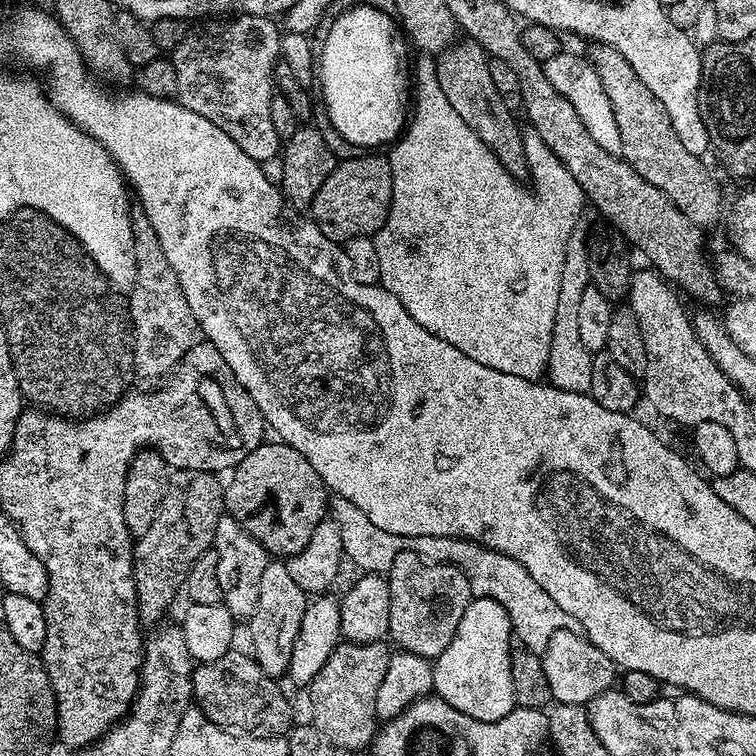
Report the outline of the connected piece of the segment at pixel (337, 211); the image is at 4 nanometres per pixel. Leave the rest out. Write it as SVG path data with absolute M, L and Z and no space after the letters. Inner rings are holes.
M356 154L339 161L312 199L310 218L326 238L337 242L359 236L375 237L376 231L386 222L392 205L392 167L388 156L360 155L364 156Z

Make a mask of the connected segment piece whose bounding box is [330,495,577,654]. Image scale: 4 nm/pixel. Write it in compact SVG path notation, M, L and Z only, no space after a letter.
M338 495L331 497L330 519L338 526L338 530L342 534L342 546L347 563L349 565L352 563L354 567L360 568L356 570L361 573L387 573L394 558L398 558L398 554L403 552L421 556L423 560L429 560L431 564L453 564L458 570L462 570L462 574L466 574L466 582L470 582L470 590L477 601L488 600L487 602L500 604L504 607L512 623L512 635L521 648L528 648L532 652L542 654L546 650L550 638L554 638L554 634L558 634L558 630L577 627L574 618L570 618L570 614L566 614L566 610L562 610L562 606L558 606L558 602L554 602L554 598L550 598L550 594L546 594L546 590L542 590L542 586L538 586L538 582L534 582L534 578L530 578L526 566L522 566L522 562L514 562L514 558L510 558L506 554L483 548L482 545L473 544L470 540L459 540L456 536L399 536L390 534L386 530L378 530L378 526L374 526L374 522L370 522L366 518L366 514L362 514L362 510L358 510L358 506L354 506L354 502Z

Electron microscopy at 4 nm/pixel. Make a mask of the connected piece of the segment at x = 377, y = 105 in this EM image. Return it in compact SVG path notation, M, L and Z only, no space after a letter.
M368 6L347 10L330 23L318 54L318 84L322 86L321 99L331 124L356 148L374 150L393 143L407 123L410 104L410 60L408 64L408 42L403 31L391 15Z

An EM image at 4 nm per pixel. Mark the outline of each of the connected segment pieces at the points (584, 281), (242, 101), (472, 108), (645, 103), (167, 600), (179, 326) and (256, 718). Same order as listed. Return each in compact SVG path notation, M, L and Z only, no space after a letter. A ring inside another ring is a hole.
M574 234L569 238L562 262L562 282L558 282L558 314L554 314L554 334L550 334L550 358L547 379L556 388L567 392L587 393L592 373L593 353L583 345L583 330L578 326L578 310L582 292L589 286L588 245L585 237Z
M236 14L231 18L212 18L189 27L186 38L182 38L180 45L170 54L174 70L178 70L175 95L178 103L186 110L202 114L202 118L214 122L218 130L230 134L230 138L258 162L279 157L282 152L280 135L278 130L274 130L274 121L270 119L270 98L274 95L274 71L280 60L281 35L277 21L267 16Z
M467 38L457 39L439 53L436 60L436 77L438 86L442 86L442 94L450 98L450 106L474 134L498 158L500 165L511 176L524 178L528 176L528 159L524 149L525 137L520 136L520 128L511 111L505 109L498 89L490 78L490 57L481 44Z
M593 43L586 59L602 82L602 90L606 98L610 98L610 110L614 110L614 122L618 125L620 139L620 156L650 186L658 186L690 222L699 228L711 230L720 220L720 184L708 173L708 168L701 157L690 154L686 146L682 146L682 138L678 138L678 130L674 130L674 122L670 122L670 114L666 114L666 106L654 98L654 94L634 74L634 66L618 54L609 44Z
M177 467L169 475L166 498L162 498L162 510L146 534L135 541L132 549L132 577L136 579L136 605L140 611L141 625L156 624L164 616L164 611L172 604L172 599L183 589L190 574L190 566L198 562L203 552L212 548L216 527L220 517L225 515L224 489L221 477L215 472L203 472L197 468Z
M138 206L133 207L131 213L132 233L136 239L136 281L130 287L132 294L127 297L127 302L133 326L135 373L144 378L167 377L180 359L192 349L192 335L197 335L198 325L190 310L190 302L186 302L186 294L182 294L182 282L178 282L174 266L170 266L170 262L166 262L166 254L162 254L162 242L158 242L158 234L154 234L150 218L146 218ZM158 325L160 334L154 334Z
M229 650L222 658L205 664L197 663L192 669L192 694L195 707L204 711L220 728L241 734L284 734L293 727L292 704L284 697L277 681L258 666L256 657L247 651Z

